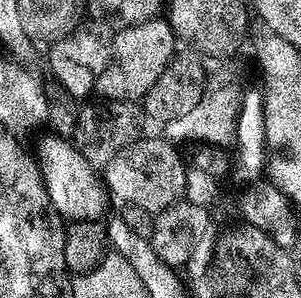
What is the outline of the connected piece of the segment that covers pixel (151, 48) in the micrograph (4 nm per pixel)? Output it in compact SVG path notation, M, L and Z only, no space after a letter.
M157 18L140 27L129 27L119 35L122 36L116 41L113 40L112 43L114 52L105 78L108 83L110 79L111 85L118 90L120 98L145 100L146 95L162 82L166 72L175 62L174 43L176 44L176 36L174 30L170 28L169 22Z

